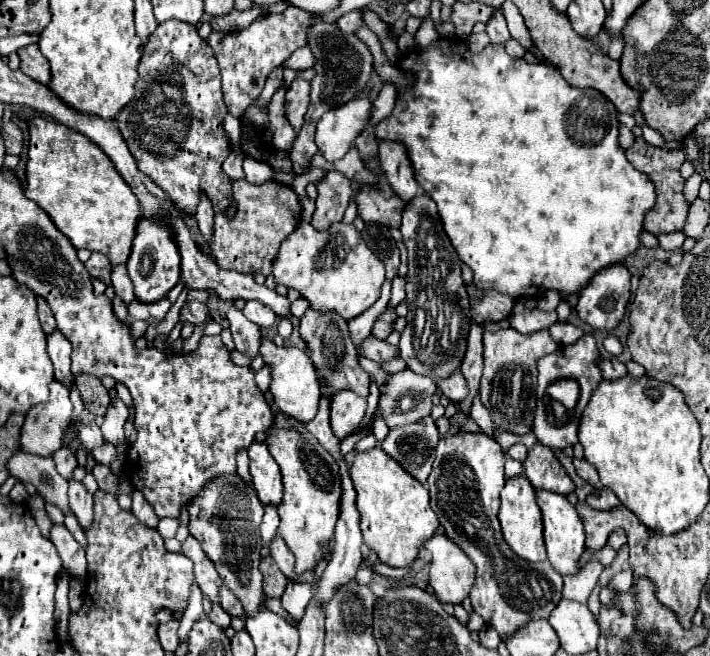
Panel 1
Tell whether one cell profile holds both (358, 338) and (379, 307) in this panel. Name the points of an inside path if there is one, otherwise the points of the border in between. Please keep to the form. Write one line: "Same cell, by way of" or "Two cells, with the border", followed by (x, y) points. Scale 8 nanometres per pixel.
Same cell, by way of (363, 331)

